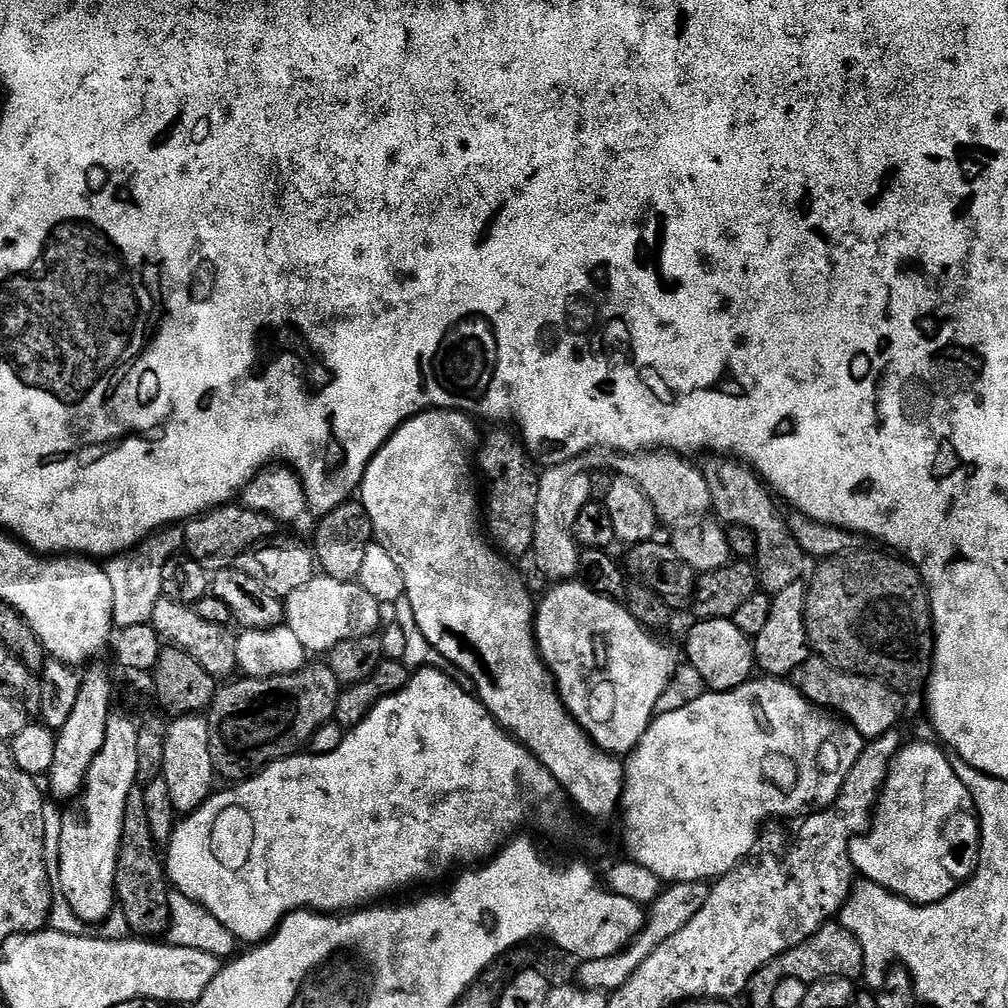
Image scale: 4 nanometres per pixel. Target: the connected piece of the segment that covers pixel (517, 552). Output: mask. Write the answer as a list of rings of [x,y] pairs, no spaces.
[[[492,432],[489,436],[485,435],[478,452],[479,471],[481,468],[488,479],[486,532],[491,543],[508,558],[529,555],[532,552],[535,510],[538,507],[541,478],[541,473],[532,457],[528,455],[527,448],[513,433],[512,436],[508,432]]]

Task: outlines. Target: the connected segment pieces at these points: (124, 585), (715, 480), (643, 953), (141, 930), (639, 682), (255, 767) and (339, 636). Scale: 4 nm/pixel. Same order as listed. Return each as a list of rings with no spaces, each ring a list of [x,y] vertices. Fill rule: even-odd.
[[[183,527],[165,528],[144,541],[138,548],[122,556],[111,557],[107,561],[106,571],[110,586],[114,590],[114,614],[112,623],[117,629],[126,626],[138,626],[149,623],[154,614],[154,606],[164,596],[164,568],[184,546]]]
[[[723,454],[708,458],[708,461],[702,464],[702,471],[709,484],[711,511],[716,514],[715,519],[721,525],[742,526],[750,530],[750,534],[754,534],[756,539],[754,563],[759,587],[769,594],[775,594],[786,590],[786,586],[801,583],[805,579],[805,552],[795,540],[786,516],[780,513],[781,505],[768,485],[749,465]]]
[[[682,882],[667,885],[647,911],[644,927],[624,951],[610,958],[586,960],[579,965],[581,967],[579,987],[605,994],[611,994],[621,988],[626,978],[630,978],[630,974],[634,974],[634,970],[638,970],[638,966],[642,966],[642,962],[646,962],[646,958],[650,958],[650,954],[654,954],[654,950],[658,950],[658,946],[666,942],[666,938],[674,938],[674,934],[678,934],[678,930],[682,930],[682,926],[686,926],[686,922],[690,922],[690,918],[694,918],[694,914],[698,914],[702,906],[706,906],[706,900],[710,898],[711,893],[711,887],[705,882]]]
[[[143,787],[130,790],[124,811],[122,842],[116,867],[116,899],[119,911],[123,912],[129,929],[140,938],[160,938],[172,925],[170,918],[170,881],[166,875],[162,856],[158,853],[156,839],[150,834],[150,822],[146,819],[146,798]]]
[[[560,582],[544,596],[544,601],[539,601],[536,608],[536,647],[540,649],[540,654],[544,658],[545,664],[548,665],[548,671],[556,680],[556,688],[560,692],[560,700],[568,708],[568,713],[576,719],[584,728],[584,733],[591,738],[596,745],[604,752],[610,752],[613,756],[621,758],[627,757],[636,749],[638,742],[646,734],[646,730],[651,726],[654,717],[657,715],[660,707],[660,699],[662,692],[666,690],[666,686],[670,686],[670,682],[674,678],[678,667],[678,659],[676,660],[676,652],[672,648],[667,648],[664,644],[659,644],[655,640],[657,638],[651,631],[644,628],[638,621],[631,616],[627,608],[619,599],[602,596],[595,588],[587,583],[581,582]]]
[[[306,666],[301,672],[290,676],[272,676],[268,680],[236,678],[231,682],[221,683],[212,700],[212,707],[206,713],[210,758],[215,775],[225,776],[228,782],[243,782],[263,772],[268,765],[297,755],[303,749],[300,747],[303,744],[305,747],[313,734],[335,717],[336,703],[341,691],[338,678],[334,678],[327,666]]]
[[[323,574],[313,576],[310,582],[306,582],[306,586],[302,586],[302,590],[294,590],[294,594],[286,597],[284,606],[286,626],[290,630],[294,630],[298,642],[302,642],[305,653],[308,654],[312,654],[312,652],[327,654],[334,646],[338,646],[338,642],[373,635],[381,627],[380,612],[382,612],[380,603],[374,598],[370,598],[370,594],[366,594],[366,590],[362,590],[362,586],[358,582],[335,580]]]

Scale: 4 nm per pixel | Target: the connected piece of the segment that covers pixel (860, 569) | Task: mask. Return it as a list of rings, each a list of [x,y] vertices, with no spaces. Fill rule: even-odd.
[[[859,550],[825,559],[807,581],[806,630],[815,655],[842,672],[890,682],[901,694],[925,687],[936,638],[932,606],[919,572],[896,554]]]

